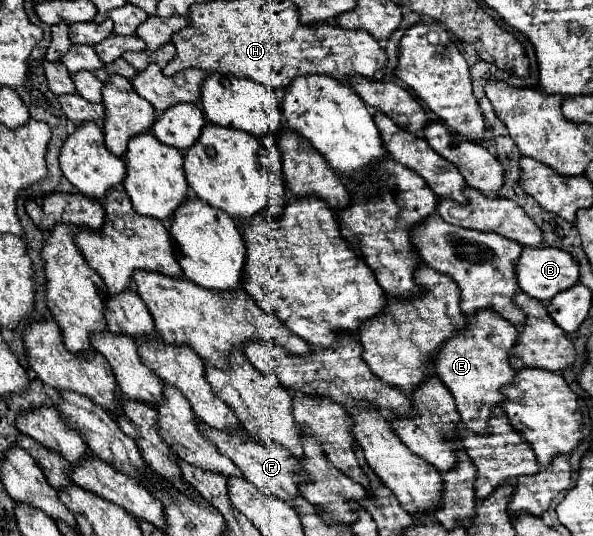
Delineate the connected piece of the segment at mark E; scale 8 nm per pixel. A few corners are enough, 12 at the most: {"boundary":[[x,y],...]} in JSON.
{"boundary":[[491,309],[449,337],[435,373],[461,423],[487,431],[515,371],[517,327]]}

